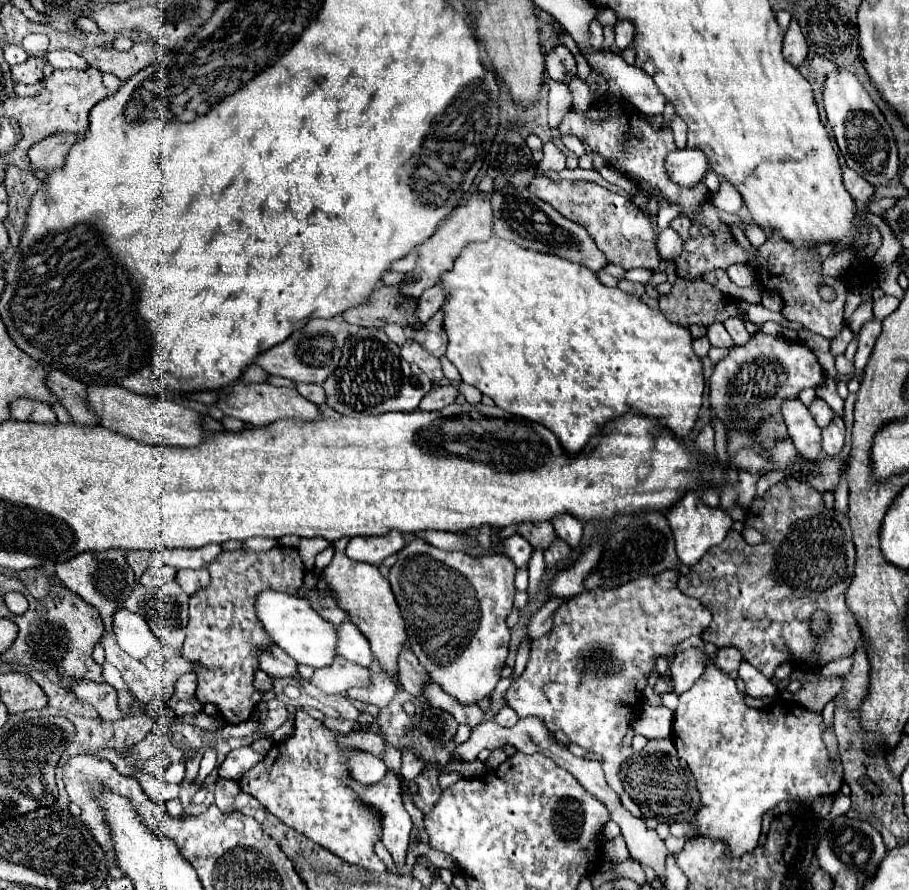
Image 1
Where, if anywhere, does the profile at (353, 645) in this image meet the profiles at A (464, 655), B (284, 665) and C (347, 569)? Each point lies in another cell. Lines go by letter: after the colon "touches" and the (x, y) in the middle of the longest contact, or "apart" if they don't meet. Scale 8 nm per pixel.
A: apart
B: apart
C: touches (364, 637)

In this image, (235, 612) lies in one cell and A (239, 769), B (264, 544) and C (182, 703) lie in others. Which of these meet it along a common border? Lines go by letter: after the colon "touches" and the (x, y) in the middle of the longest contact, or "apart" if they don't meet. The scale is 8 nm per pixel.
A: apart
B: touches (259, 551)
C: touches (196, 689)

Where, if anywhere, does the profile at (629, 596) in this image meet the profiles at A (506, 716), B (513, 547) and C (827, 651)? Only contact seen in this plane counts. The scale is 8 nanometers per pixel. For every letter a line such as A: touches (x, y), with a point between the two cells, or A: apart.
A: touches (514, 710)
B: apart
C: touches (697, 600)

